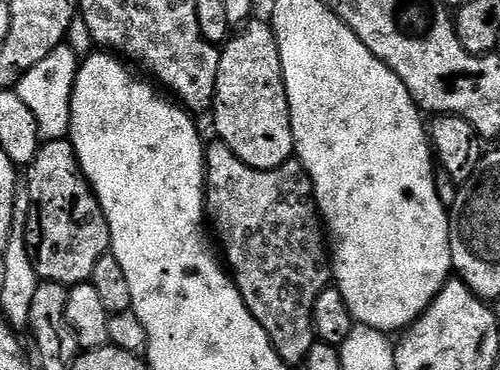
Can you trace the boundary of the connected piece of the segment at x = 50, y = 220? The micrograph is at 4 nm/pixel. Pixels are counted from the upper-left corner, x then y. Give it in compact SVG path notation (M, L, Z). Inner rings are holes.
M66 137L43 142L39 146L38 156L28 168L28 174L30 174L28 192L33 203L32 222L29 226L29 248L39 280L63 285L87 282L96 269L96 261L100 261L100 257L107 254L110 245L110 227L106 223L102 207L98 204L98 196L78 166L74 144Z

